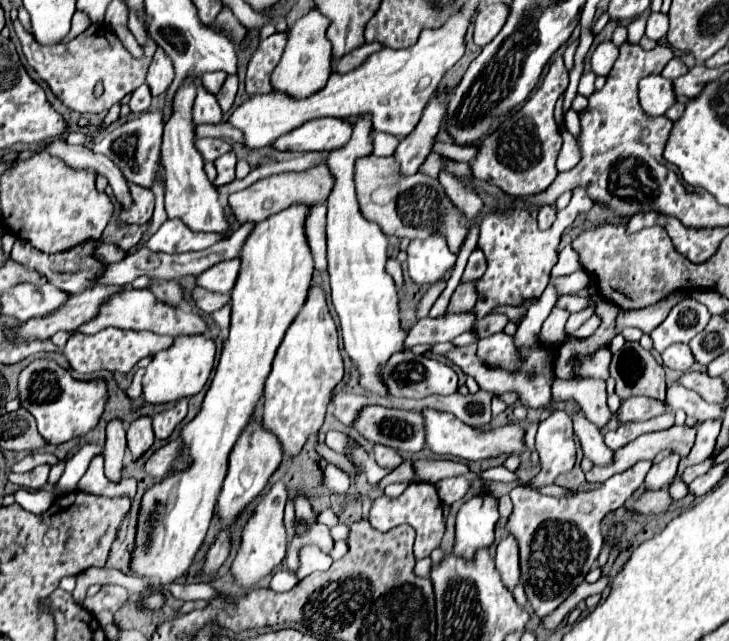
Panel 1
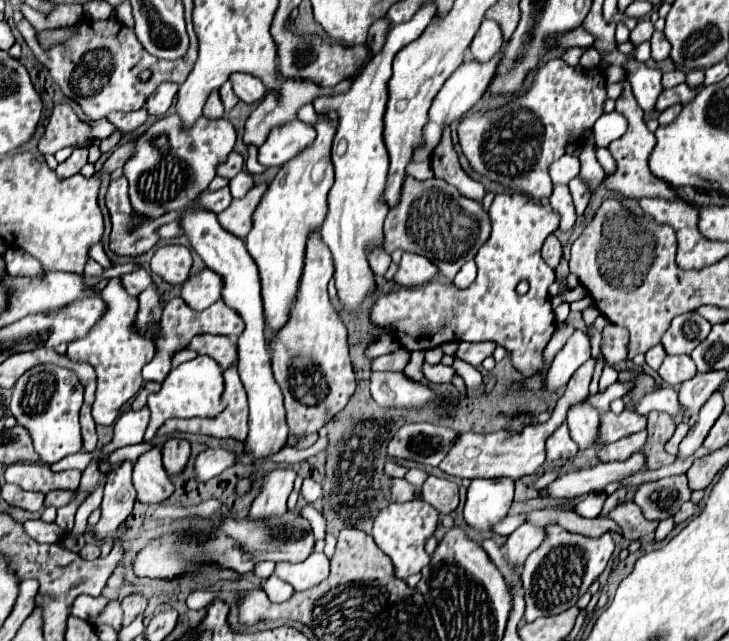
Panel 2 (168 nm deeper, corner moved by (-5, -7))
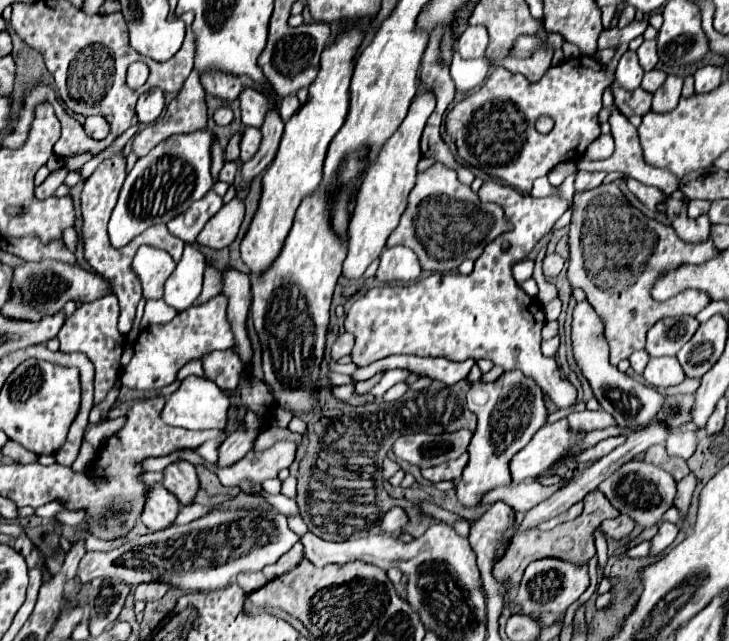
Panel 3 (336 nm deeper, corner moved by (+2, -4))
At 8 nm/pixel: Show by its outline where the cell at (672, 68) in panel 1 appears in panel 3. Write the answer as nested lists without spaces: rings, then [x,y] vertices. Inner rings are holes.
[[[662,70],[646,72],[646,74],[644,74],[644,78],[642,78],[640,88],[642,88],[642,90],[646,90],[646,92],[656,92],[656,90],[662,86],[664,78],[666,78],[666,72],[662,72]]]

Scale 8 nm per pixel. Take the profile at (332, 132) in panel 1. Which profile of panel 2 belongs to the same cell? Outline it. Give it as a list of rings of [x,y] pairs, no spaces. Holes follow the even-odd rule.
[[[293,119],[283,127],[275,127],[275,131],[271,131],[267,141],[259,147],[259,163],[265,167],[283,165],[309,147],[315,137],[315,127],[299,119]]]

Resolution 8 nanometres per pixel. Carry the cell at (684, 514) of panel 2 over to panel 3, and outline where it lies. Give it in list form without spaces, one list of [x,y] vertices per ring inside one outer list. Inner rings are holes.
[[[670,522],[662,524],[660,530],[658,530],[658,534],[650,540],[650,552],[648,552],[648,554],[650,554],[650,556],[658,556],[658,554],[662,554],[662,552],[674,542],[676,534],[678,534],[676,524],[670,524]]]

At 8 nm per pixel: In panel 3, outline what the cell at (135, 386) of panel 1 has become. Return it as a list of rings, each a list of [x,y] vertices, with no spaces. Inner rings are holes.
[[[124,416],[116,418],[116,420],[101,420],[90,427],[84,435],[84,440],[90,442],[95,449],[98,449],[108,438],[108,432],[114,432],[120,422],[124,422]]]

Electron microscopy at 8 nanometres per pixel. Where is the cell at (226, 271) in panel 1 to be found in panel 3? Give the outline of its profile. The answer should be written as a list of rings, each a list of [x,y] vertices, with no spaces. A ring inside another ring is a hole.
[[[184,246],[184,254],[172,276],[166,280],[164,286],[164,302],[178,312],[186,310],[192,306],[192,302],[200,296],[202,292],[202,278],[204,278],[204,268],[206,260],[204,254],[192,246]]]

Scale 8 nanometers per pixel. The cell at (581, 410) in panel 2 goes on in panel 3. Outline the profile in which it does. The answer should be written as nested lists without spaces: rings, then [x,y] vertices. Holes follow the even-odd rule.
[[[492,180],[482,184],[478,196],[482,202],[500,204],[514,230],[488,244],[476,260],[474,272],[468,276],[430,274],[414,284],[376,286],[360,296],[348,310],[344,322],[344,330],[356,338],[350,352],[352,362],[364,368],[392,354],[442,356],[452,362],[464,362],[468,358],[478,362],[488,358],[506,372],[522,370],[534,378],[558,408],[572,408],[576,402],[574,386],[560,376],[556,360],[540,352],[540,330],[544,326],[542,304],[538,298],[526,296],[512,278],[512,264],[530,254],[536,242],[548,234],[554,222],[570,208],[570,202],[558,192],[546,198],[522,196],[514,188]]]

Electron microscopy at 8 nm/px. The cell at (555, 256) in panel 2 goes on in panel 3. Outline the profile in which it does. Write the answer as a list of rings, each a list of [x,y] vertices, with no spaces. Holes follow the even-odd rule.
[[[546,254],[542,268],[544,268],[544,274],[548,278],[550,276],[558,276],[562,272],[562,268],[564,268],[564,258],[558,256],[558,254]]]

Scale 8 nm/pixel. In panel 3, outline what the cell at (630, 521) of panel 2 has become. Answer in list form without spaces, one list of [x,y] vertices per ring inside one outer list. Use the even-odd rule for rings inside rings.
[[[590,492],[584,500],[584,512],[580,518],[572,520],[572,522],[564,522],[560,526],[556,526],[554,530],[548,530],[548,532],[542,532],[538,528],[532,528],[532,530],[522,530],[522,532],[516,532],[516,536],[512,538],[512,544],[508,546],[504,558],[500,562],[494,564],[492,568],[492,576],[498,580],[498,582],[510,582],[510,588],[508,592],[514,592],[522,580],[522,574],[524,574],[524,568],[534,562],[534,560],[540,560],[540,558],[558,558],[558,560],[564,560],[564,562],[570,562],[570,564],[586,564],[590,558],[596,555],[596,547],[594,538],[592,538],[592,532],[606,520],[606,518],[616,518],[620,512],[616,512],[616,508],[612,508],[612,504],[608,504],[606,496],[600,494],[600,492]]]

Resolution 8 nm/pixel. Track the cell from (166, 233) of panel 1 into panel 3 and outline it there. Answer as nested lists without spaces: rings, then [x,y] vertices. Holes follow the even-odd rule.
[[[142,246],[136,252],[132,260],[132,272],[140,278],[144,300],[162,298],[164,282],[172,274],[172,268],[176,268],[176,262],[172,256],[166,256],[166,252],[160,252],[152,246]]]

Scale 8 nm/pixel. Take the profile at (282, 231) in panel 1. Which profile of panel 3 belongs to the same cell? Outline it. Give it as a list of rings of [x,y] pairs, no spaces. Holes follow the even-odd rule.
[[[348,26],[338,32],[334,44],[326,46],[320,56],[320,70],[316,80],[308,88],[308,100],[300,110],[286,122],[284,136],[276,158],[262,176],[262,198],[258,212],[242,240],[242,260],[248,264],[252,274],[264,272],[272,260],[280,254],[284,240],[292,228],[292,220],[298,204],[304,196],[314,192],[322,182],[322,166],[330,140],[342,128],[348,104],[350,104],[350,80],[354,72],[354,56],[364,40],[364,32],[356,26]]]

